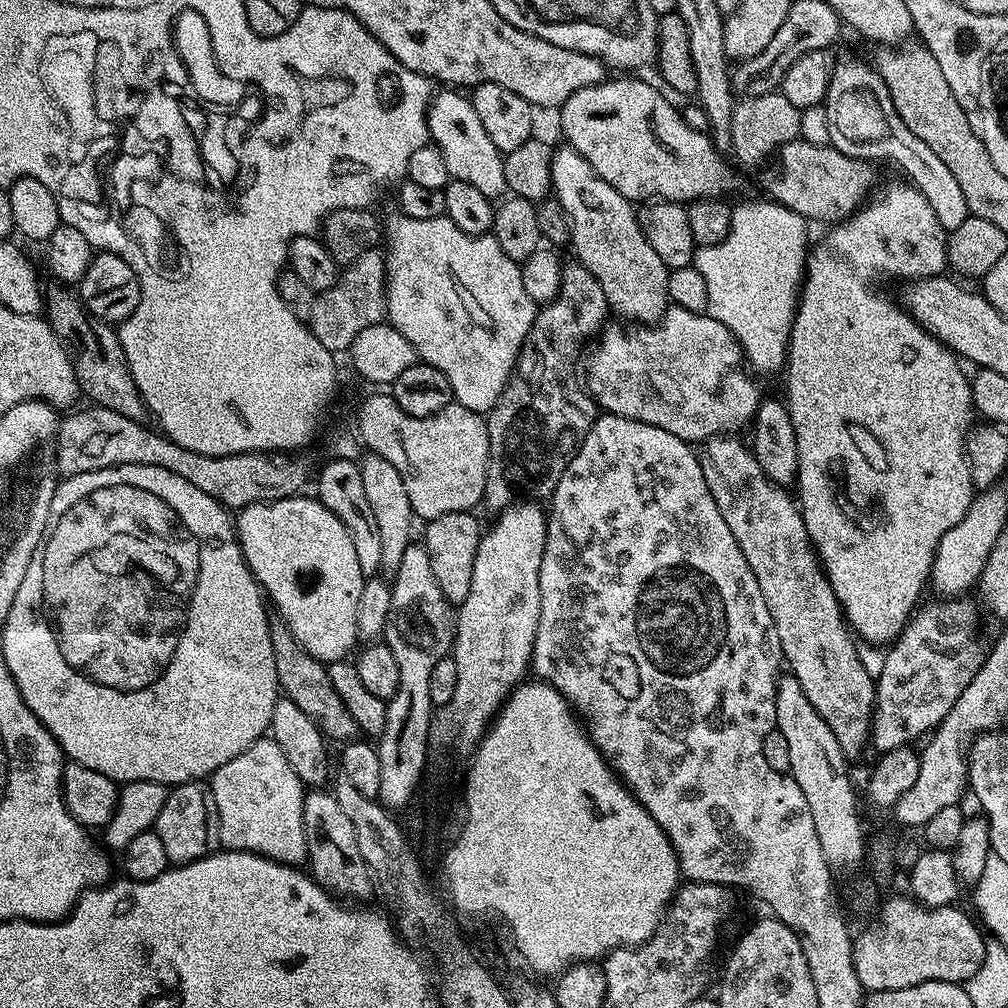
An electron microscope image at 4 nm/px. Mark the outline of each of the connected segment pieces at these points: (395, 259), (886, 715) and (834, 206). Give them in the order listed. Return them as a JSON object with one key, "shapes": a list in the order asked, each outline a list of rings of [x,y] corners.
{"shapes":[[[[395,214],[383,225],[382,236],[386,244],[388,240],[384,252],[387,323],[407,338],[423,363],[446,374],[455,403],[481,414],[491,412],[516,370],[520,348],[532,331],[538,311],[538,305],[526,294],[526,286],[522,286],[520,264],[505,254],[495,236],[466,234],[445,215],[419,221]]],[[[940,602],[921,607],[912,619],[904,626],[903,632],[896,637],[894,643],[885,651],[885,666],[876,682],[876,706],[872,710],[872,730],[870,733],[871,747],[883,754],[911,745],[912,740],[927,737],[943,722],[946,714],[958,702],[962,690],[970,686],[974,674],[984,665],[986,648],[980,645],[976,637],[976,608],[964,602]]],[[[797,138],[783,144],[763,169],[764,188],[768,191],[769,201],[794,210],[809,222],[844,222],[855,216],[873,195],[877,185],[876,172],[872,168],[875,167],[869,161],[850,158],[829,143],[811,144]]]]}

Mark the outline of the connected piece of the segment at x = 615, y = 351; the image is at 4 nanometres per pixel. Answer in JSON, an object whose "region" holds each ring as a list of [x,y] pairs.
{"region":[[[672,306],[659,322],[651,326],[612,323],[605,323],[595,341],[596,349],[588,356],[586,391],[595,400],[597,409],[609,416],[658,426],[689,442],[707,442],[714,436],[739,433],[739,428],[747,429],[751,425],[762,396],[756,393],[754,376],[746,367],[740,343],[722,322],[707,314]]]}

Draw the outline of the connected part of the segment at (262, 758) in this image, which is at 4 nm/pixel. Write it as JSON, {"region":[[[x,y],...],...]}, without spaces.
{"region":[[[271,738],[255,740],[238,758],[230,758],[210,777],[214,806],[220,823],[220,842],[233,852],[257,852],[280,864],[305,863],[306,834],[302,830],[305,784],[286,762]]]}

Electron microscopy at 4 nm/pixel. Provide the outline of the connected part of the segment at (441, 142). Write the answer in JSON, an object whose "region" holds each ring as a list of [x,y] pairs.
{"region":[[[440,90],[432,97],[428,105],[428,131],[430,140],[439,148],[442,158],[446,158],[446,170],[449,177],[462,182],[470,182],[480,193],[493,202],[499,201],[508,192],[508,183],[504,173],[504,156],[490,142],[490,137],[474,114],[474,106],[467,95],[460,90]]]}

